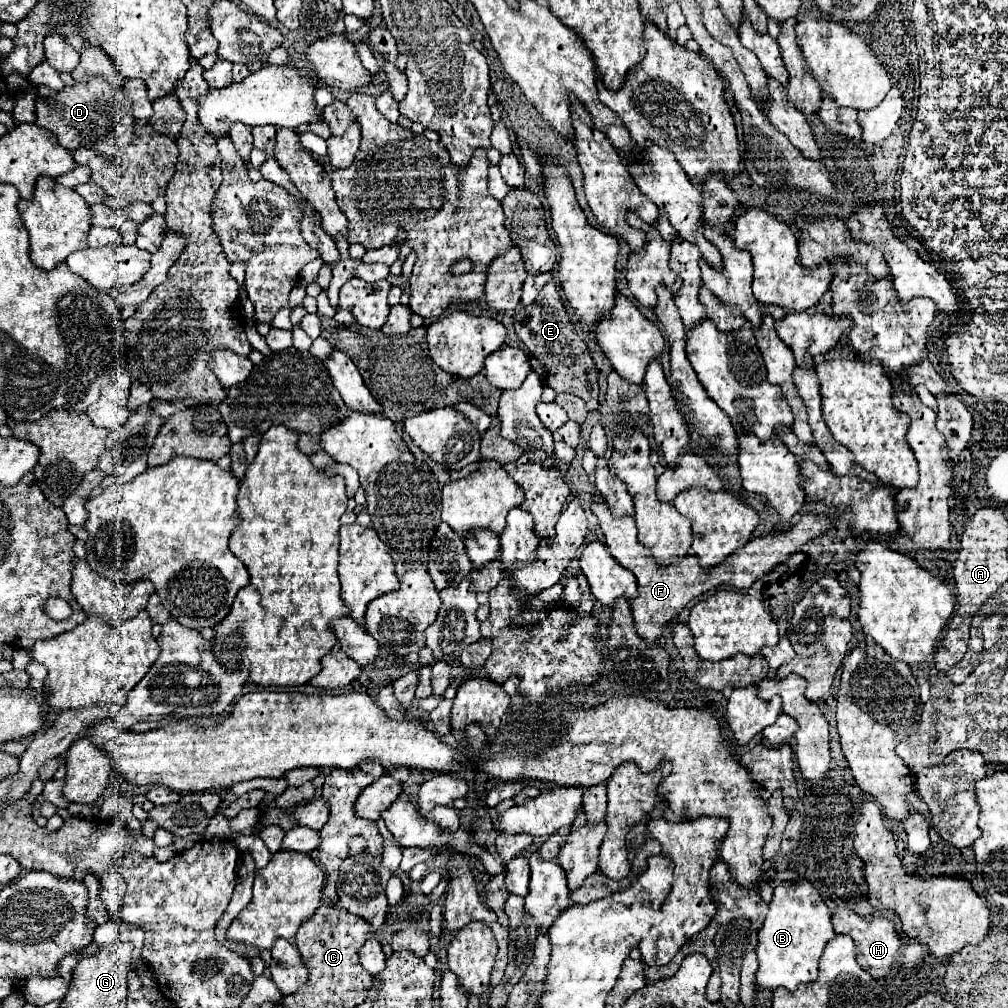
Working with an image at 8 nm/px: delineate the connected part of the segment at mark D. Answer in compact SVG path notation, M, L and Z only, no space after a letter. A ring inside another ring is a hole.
M93 76L93 80L85 82L75 82L63 90L53 90L45 84L37 86L35 116L37 126L51 130L59 138L61 146L71 152L77 148L91 148L99 154L115 156L117 150L125 148L133 140L135 134L133 102L127 98L123 88L111 86L111 82L101 76Z

